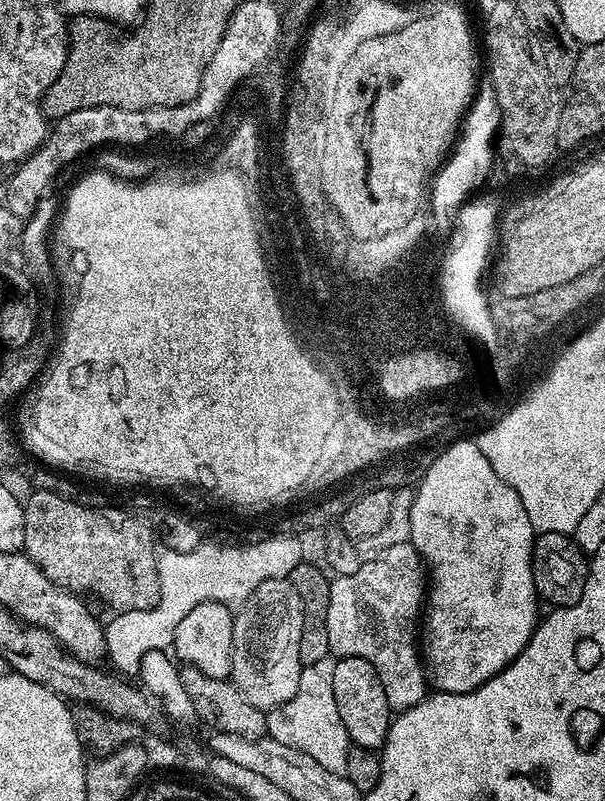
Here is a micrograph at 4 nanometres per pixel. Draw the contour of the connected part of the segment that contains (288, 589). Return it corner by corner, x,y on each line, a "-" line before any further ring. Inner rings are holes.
287,578
262,582
262,586
235,609
230,679
250,706
261,710
279,708
294,698
302,671
298,642
302,642
303,625
304,603

